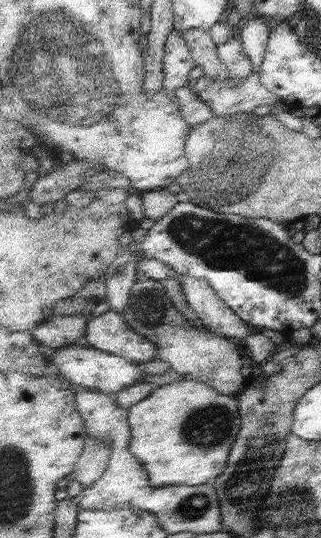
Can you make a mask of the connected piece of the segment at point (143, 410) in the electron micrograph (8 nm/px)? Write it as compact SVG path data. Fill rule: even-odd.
M183 379L181 381L154 387L145 399L127 408L131 426L131 447L135 458L149 473L151 486L200 486L212 483L225 472L235 440L242 430L242 416L238 399L223 394L210 384Z

